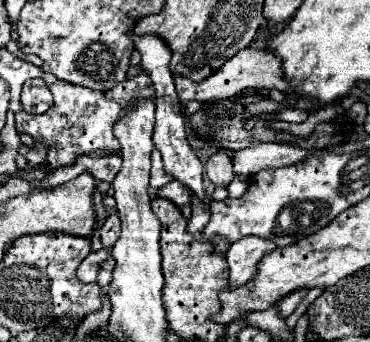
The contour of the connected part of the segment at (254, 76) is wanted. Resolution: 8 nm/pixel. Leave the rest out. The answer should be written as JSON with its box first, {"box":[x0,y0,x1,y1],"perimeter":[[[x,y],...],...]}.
{"box":[175,48,289,102],"perimeter":[[[245,48],[239,54],[235,54],[217,72],[207,76],[207,80],[193,82],[193,80],[187,80],[183,76],[175,76],[175,88],[177,88],[177,94],[183,102],[189,102],[189,100],[203,100],[203,102],[225,100],[225,98],[233,98],[235,94],[241,94],[247,88],[277,88],[281,92],[289,92],[289,84],[281,76],[279,58],[267,50],[251,50],[251,48]]]}

